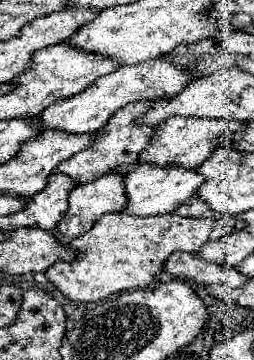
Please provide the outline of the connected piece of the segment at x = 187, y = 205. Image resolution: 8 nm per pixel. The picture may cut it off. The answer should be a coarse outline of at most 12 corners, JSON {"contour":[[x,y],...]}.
{"contour":[[197,195],[175,209],[183,217],[211,217]]}

